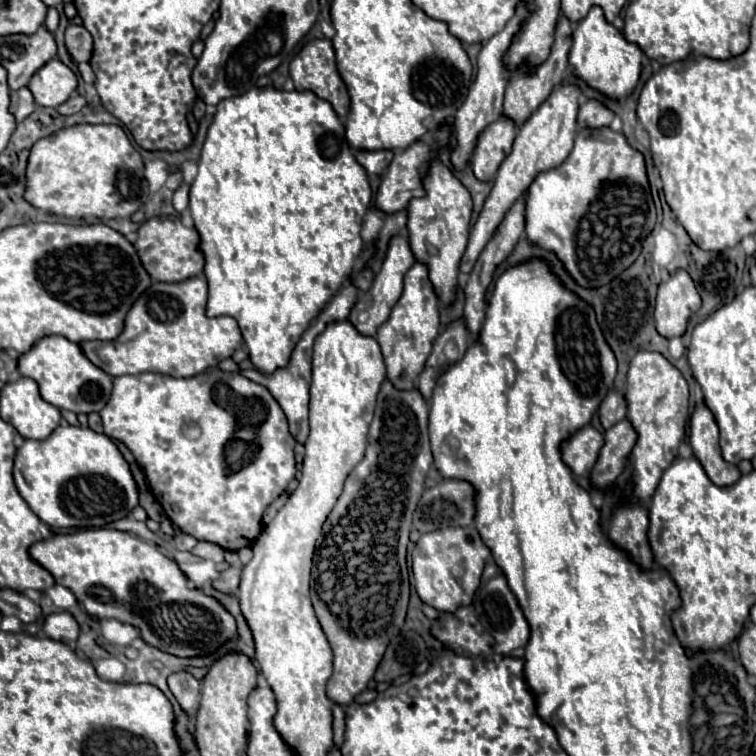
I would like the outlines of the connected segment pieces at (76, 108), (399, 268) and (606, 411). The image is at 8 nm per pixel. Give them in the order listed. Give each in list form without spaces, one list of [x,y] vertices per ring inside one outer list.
[[[72,94],[64,104],[60,104],[56,110],[58,110],[58,114],[62,114],[62,116],[70,116],[70,114],[76,114],[76,112],[80,112],[82,108],[86,106],[86,100],[80,96],[80,94]]]
[[[394,236],[390,240],[390,246],[388,246],[388,254],[386,254],[386,260],[382,264],[382,270],[378,272],[378,276],[374,278],[374,284],[372,288],[360,296],[360,300],[354,304],[352,312],[350,312],[350,324],[364,336],[376,336],[376,330],[378,326],[382,326],[388,318],[390,318],[390,310],[394,308],[394,304],[398,302],[400,294],[402,294],[402,286],[404,286],[404,274],[414,266],[416,258],[414,254],[410,252],[410,246],[408,246],[408,240],[402,238],[402,236]]]
[[[608,392],[608,396],[602,400],[600,408],[598,408],[598,418],[600,418],[600,424],[604,430],[608,430],[610,426],[618,424],[620,420],[626,418],[626,400],[624,400],[624,394],[614,394]]]

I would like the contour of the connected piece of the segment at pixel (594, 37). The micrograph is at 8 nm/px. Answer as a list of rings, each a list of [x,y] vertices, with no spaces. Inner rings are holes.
[[[594,6],[586,18],[582,18],[574,30],[574,44],[570,48],[570,66],[574,74],[584,80],[592,90],[598,90],[610,100],[622,100],[630,96],[640,80],[640,58],[642,50],[606,22],[602,10]]]

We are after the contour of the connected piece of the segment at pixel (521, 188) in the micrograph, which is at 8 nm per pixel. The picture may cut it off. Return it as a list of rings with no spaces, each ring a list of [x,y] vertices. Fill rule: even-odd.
[[[558,86],[548,96],[548,100],[518,128],[512,152],[502,162],[502,166],[500,166],[500,170],[496,174],[492,192],[490,192],[490,196],[488,196],[488,200],[484,204],[484,210],[482,210],[478,222],[474,224],[472,232],[470,232],[470,240],[468,240],[464,258],[460,262],[460,272],[464,272],[464,274],[472,272],[480,252],[484,250],[484,246],[490,242],[490,238],[498,230],[498,226],[500,226],[502,218],[506,216],[506,212],[524,196],[530,182],[542,170],[562,166],[562,162],[570,156],[570,150],[574,148],[574,138],[576,138],[576,132],[578,132],[578,126],[576,126],[578,104],[580,104],[580,90],[576,86]]]

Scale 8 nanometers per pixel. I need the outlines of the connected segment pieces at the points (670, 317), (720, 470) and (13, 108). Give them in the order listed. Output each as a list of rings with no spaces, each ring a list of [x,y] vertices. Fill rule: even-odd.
[[[678,270],[670,276],[668,282],[662,282],[658,286],[654,312],[658,334],[662,334],[668,340],[674,336],[684,336],[688,318],[692,314],[688,300],[692,300],[694,306],[700,306],[700,296],[686,270]]]
[[[698,406],[690,418],[690,446],[704,472],[716,486],[732,486],[740,480],[740,470],[722,458],[718,426],[706,406]]]
[[[28,88],[16,90],[10,94],[10,114],[16,118],[16,122],[24,122],[34,112],[34,98]]]

